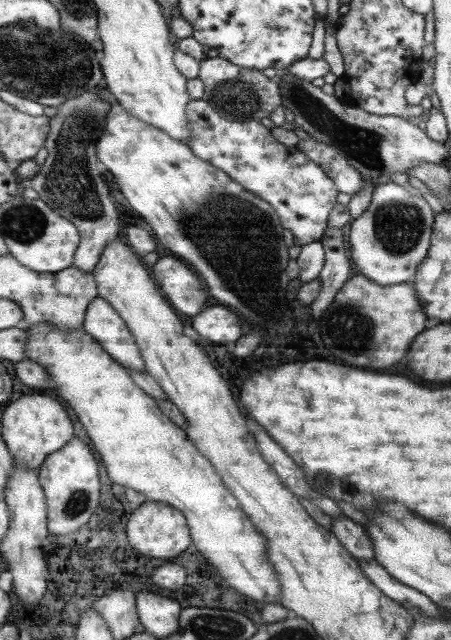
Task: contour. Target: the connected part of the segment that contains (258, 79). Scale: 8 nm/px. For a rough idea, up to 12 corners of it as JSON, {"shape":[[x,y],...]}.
{"shape":[[220,56],[200,62],[204,101],[228,120],[282,106],[277,80]]}

